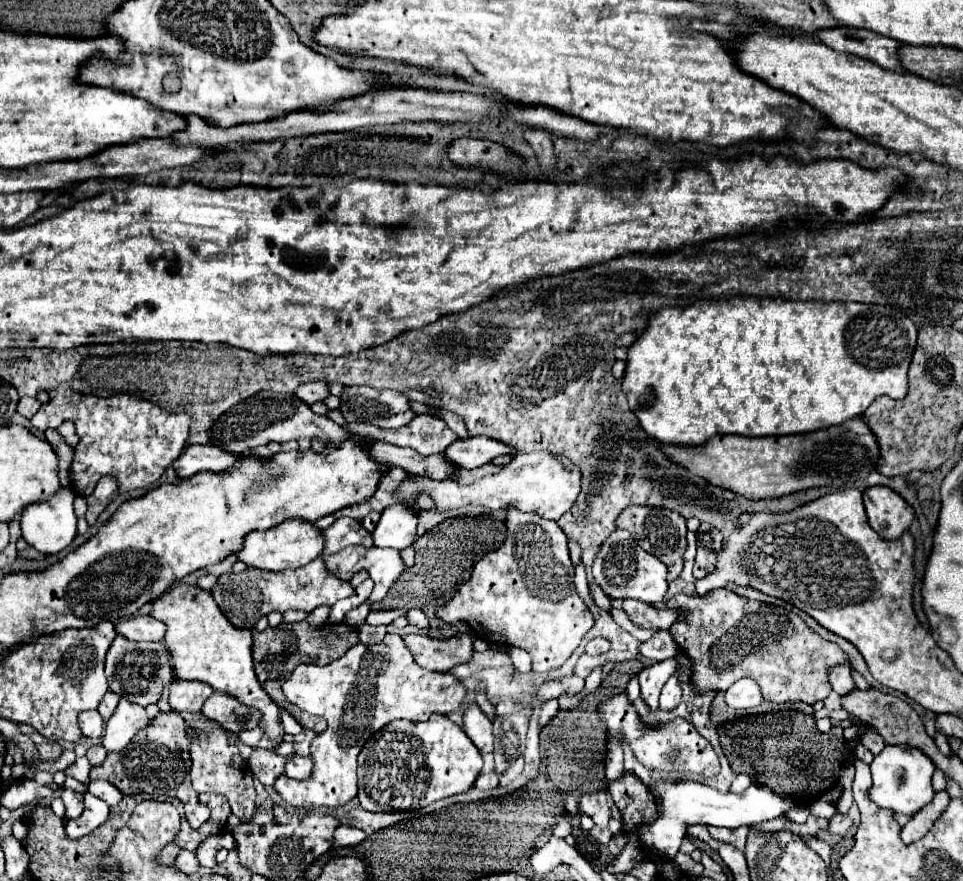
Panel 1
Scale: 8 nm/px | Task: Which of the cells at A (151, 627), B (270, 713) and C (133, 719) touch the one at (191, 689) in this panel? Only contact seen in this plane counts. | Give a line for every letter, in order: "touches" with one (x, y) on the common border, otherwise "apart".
A: apart
B: touches (196, 680)
C: apart

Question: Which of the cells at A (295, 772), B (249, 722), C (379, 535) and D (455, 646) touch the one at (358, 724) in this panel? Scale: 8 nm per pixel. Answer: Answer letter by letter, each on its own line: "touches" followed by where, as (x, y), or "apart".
A: touches (305, 778)
B: apart
C: apart
D: touches (418, 664)

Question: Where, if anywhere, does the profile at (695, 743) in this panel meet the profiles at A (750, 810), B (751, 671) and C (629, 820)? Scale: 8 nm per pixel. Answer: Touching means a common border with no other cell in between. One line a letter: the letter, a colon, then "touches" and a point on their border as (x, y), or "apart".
A: touches (689, 777)
B: apart
C: touches (617, 778)

